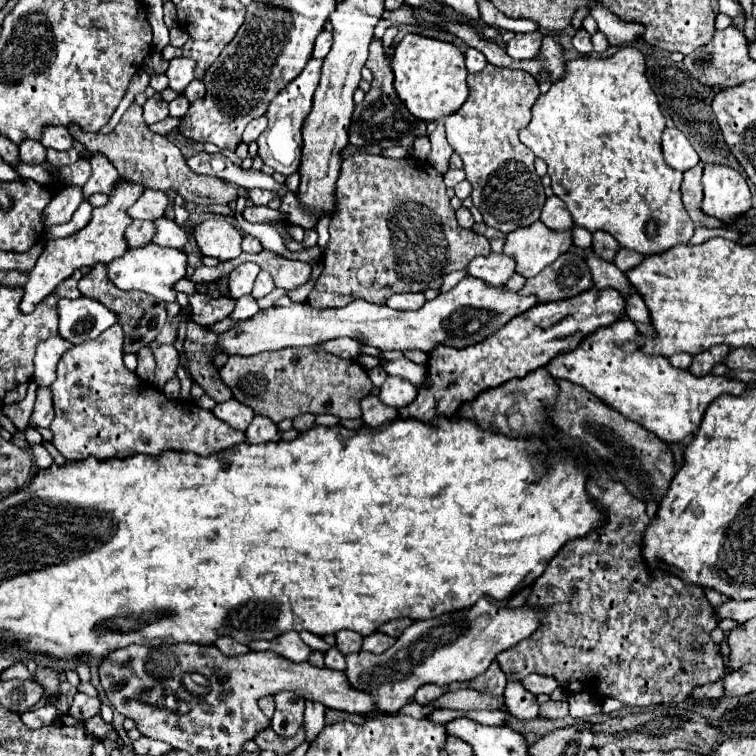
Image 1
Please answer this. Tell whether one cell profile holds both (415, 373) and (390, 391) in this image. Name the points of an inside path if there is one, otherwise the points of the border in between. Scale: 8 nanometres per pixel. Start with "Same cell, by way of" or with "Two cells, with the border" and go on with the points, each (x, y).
Two cells, with the border (388, 375), (402, 376), (403, 378), (406, 378), (411, 384), (413, 384), (413, 386), (418, 387)

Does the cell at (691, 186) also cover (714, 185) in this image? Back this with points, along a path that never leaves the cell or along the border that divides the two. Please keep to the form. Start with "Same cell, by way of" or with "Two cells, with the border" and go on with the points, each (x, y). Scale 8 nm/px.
Two cells, with the border (704, 165), (702, 173), (704, 196), (700, 205), (700, 213), (703, 216), (716, 219), (722, 225)

